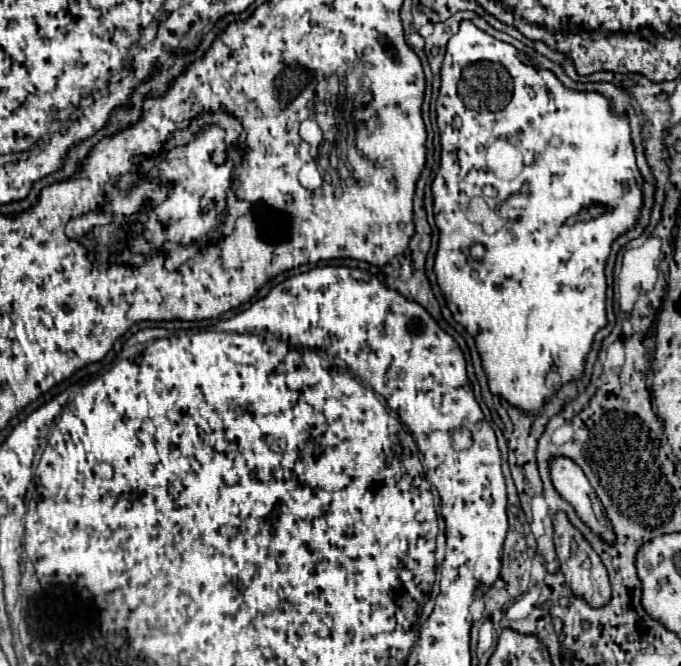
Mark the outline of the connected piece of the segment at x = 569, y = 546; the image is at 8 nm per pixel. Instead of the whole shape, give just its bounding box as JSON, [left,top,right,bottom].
[554,511,610,607]

